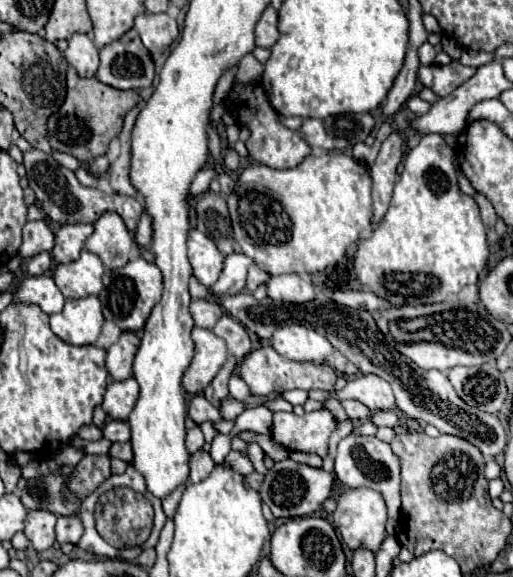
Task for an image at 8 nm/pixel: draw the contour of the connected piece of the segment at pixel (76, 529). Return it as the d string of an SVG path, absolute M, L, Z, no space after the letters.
M59 516L57 518L57 526L55 526L55 534L57 534L57 542L71 542L77 544L81 534L83 534L83 524L79 516Z

